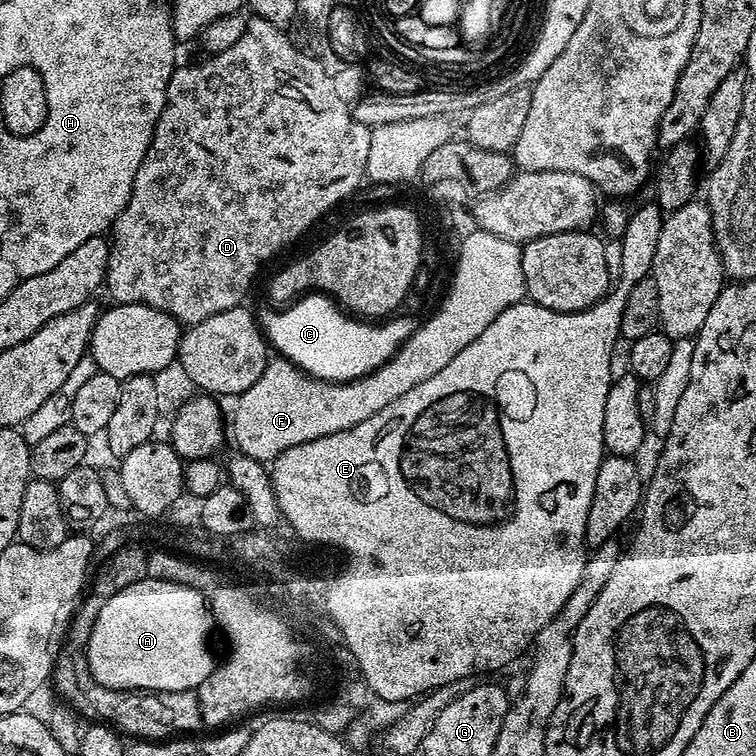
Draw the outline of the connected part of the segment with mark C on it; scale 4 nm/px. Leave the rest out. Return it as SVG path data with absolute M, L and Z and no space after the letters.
M308 294L284 309L270 306L256 312L261 331L281 357L317 379L347 382L368 375L398 352L418 326L412 316L399 316L370 326L344 313L329 297Z

